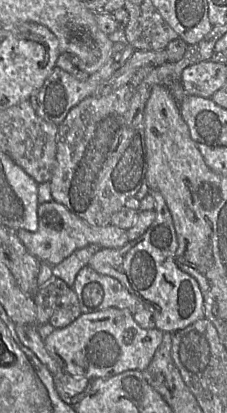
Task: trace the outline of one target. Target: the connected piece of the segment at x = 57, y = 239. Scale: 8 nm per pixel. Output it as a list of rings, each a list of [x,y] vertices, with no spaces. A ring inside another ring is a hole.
[[[54,200],[39,204],[37,213],[37,231],[18,229],[16,233],[32,255],[41,262],[47,262],[52,266],[62,262],[74,251],[91,244],[98,245],[100,248],[120,248],[129,241],[126,230],[112,224],[105,226],[90,225],[72,213],[66,206]]]

